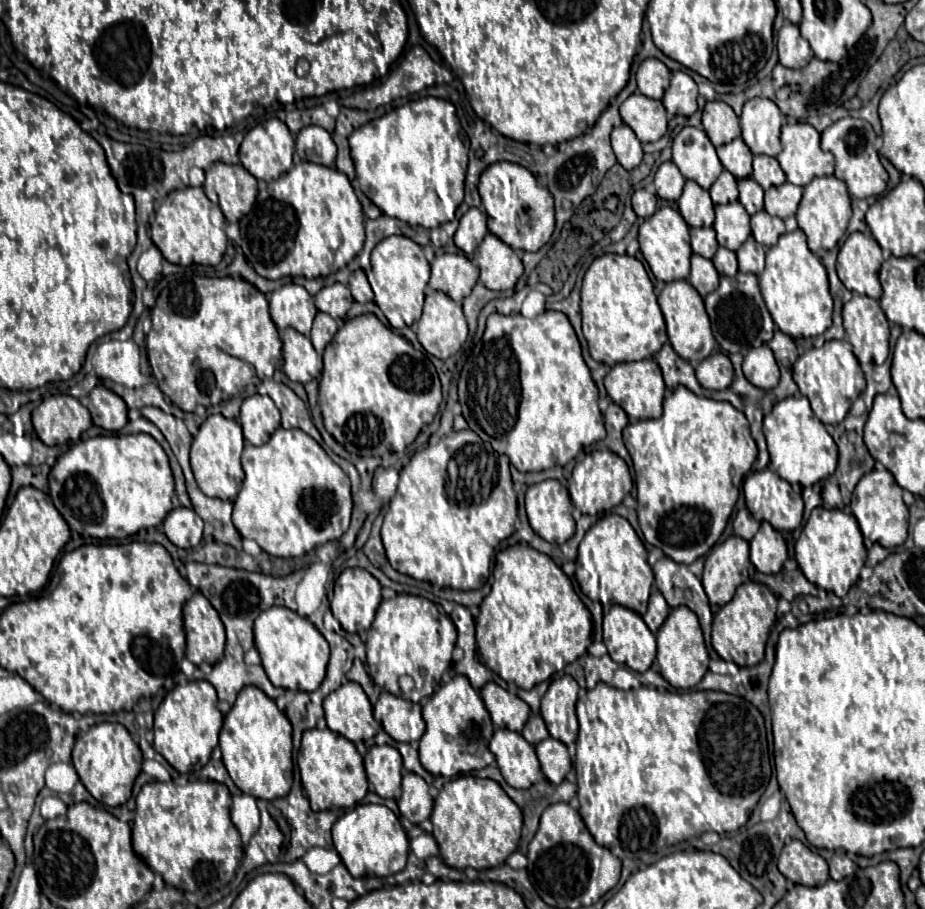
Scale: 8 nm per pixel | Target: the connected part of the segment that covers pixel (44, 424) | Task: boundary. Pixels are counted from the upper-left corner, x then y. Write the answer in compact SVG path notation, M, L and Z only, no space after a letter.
M60 394L44 400L32 412L32 424L46 446L78 442L82 432L92 426L90 412L72 396Z

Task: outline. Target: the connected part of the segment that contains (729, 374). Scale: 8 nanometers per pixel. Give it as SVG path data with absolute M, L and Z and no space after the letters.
M716 352L698 364L696 378L706 390L726 390L734 378L732 362L724 352Z

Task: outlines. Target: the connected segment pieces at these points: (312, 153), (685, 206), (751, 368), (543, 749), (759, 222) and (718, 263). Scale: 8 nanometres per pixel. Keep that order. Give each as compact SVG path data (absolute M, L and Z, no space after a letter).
M304 126L296 136L296 154L304 162L334 166L336 144L332 136L320 126Z
M686 182L684 192L678 200L678 210L688 226L710 228L714 224L714 204L710 194L696 186L696 182Z
M764 344L760 348L752 348L746 358L744 358L744 376L750 384L762 388L762 390L770 390L778 384L780 380L780 370L778 364L772 356L772 350Z
M546 738L544 742L540 742L536 746L536 754L538 754L544 776L552 784L560 784L566 778L566 774L570 772L570 768L572 768L568 748L560 740Z
M766 210L756 212L751 216L752 236L762 246L774 246L780 235L785 233L785 223L778 217L772 217Z
M718 248L718 252L714 254L712 258L716 270L720 276L736 276L738 272L738 262L736 262L736 254L732 250L724 250L724 248Z

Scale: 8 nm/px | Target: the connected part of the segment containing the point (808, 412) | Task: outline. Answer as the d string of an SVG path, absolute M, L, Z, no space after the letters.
M786 398L774 404L772 412L764 418L764 436L770 455L768 468L791 485L809 487L834 474L838 462L836 444L826 432L824 424L812 412L808 398Z

